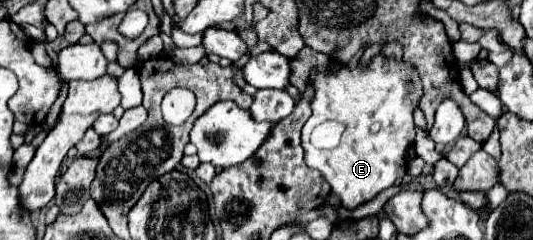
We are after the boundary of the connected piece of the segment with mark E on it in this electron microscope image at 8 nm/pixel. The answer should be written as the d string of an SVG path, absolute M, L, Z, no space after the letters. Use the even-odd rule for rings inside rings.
M376 56L370 60L370 64L366 66L366 70L348 70L344 64L340 68L338 74L328 74L326 72L312 72L310 76L312 84L314 84L314 98L312 98L312 116L308 118L308 122L302 128L302 146L306 150L306 164L314 170L318 170L328 184L332 186L332 194L340 198L340 204L346 210L354 210L360 204L370 202L374 196L378 196L382 190L394 186L394 182L398 178L402 178L406 174L406 150L408 146L414 142L414 120L412 120L412 112L422 96L422 86L420 80L416 76L416 72L412 70L412 66L406 64L398 64L392 58L384 58L384 56ZM406 82L412 82L412 90L406 88ZM328 120L336 120L340 124L344 124L344 134L338 142L338 146L334 148L318 148L312 144L312 132L316 126L320 126L322 122Z

